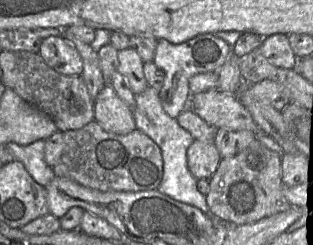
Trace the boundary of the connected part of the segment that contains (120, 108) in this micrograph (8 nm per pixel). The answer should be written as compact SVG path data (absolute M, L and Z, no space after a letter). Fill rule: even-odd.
M109 83L94 101L94 119L104 130L115 134L126 135L136 129L132 111Z

